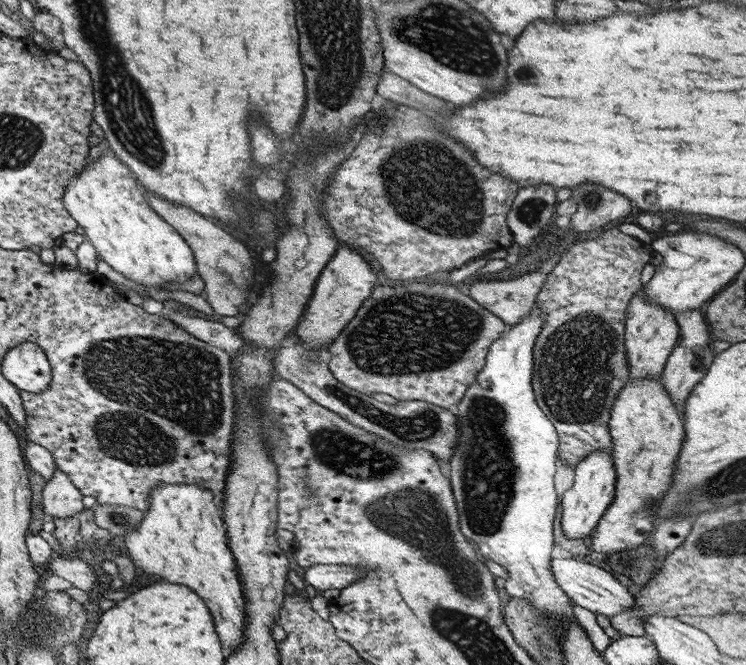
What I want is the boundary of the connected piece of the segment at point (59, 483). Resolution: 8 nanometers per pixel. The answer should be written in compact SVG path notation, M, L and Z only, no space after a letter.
M56 468L52 480L45 480L42 494L44 512L52 520L53 518L70 518L85 510L82 503L83 494L60 468Z

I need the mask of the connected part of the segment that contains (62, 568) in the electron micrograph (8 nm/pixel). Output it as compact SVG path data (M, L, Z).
M57 554L48 562L48 565L53 574L68 580L72 586L76 586L84 592L89 593L98 586L98 577L88 562Z

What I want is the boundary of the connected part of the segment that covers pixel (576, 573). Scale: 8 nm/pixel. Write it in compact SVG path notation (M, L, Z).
M570 557L550 559L550 568L552 568L554 580L570 596L572 602L587 608L595 614L600 613L612 618L614 615L618 615L620 611L630 611L630 607L634 607L634 603L636 603L635 596L632 596L618 579L606 569L597 565Z

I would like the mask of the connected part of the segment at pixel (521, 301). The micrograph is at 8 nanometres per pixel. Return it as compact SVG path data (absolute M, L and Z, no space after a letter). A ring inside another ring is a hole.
M550 249L550 258L542 263L540 270L520 276L519 278L513 278L510 280L492 280L489 282L478 280L474 284L470 285L470 297L472 297L478 305L488 310L493 316L502 320L508 327L522 322L522 319L526 319L531 311L536 308L535 300L542 289L542 285L546 276L556 267L559 262L560 254L557 254L556 250Z

